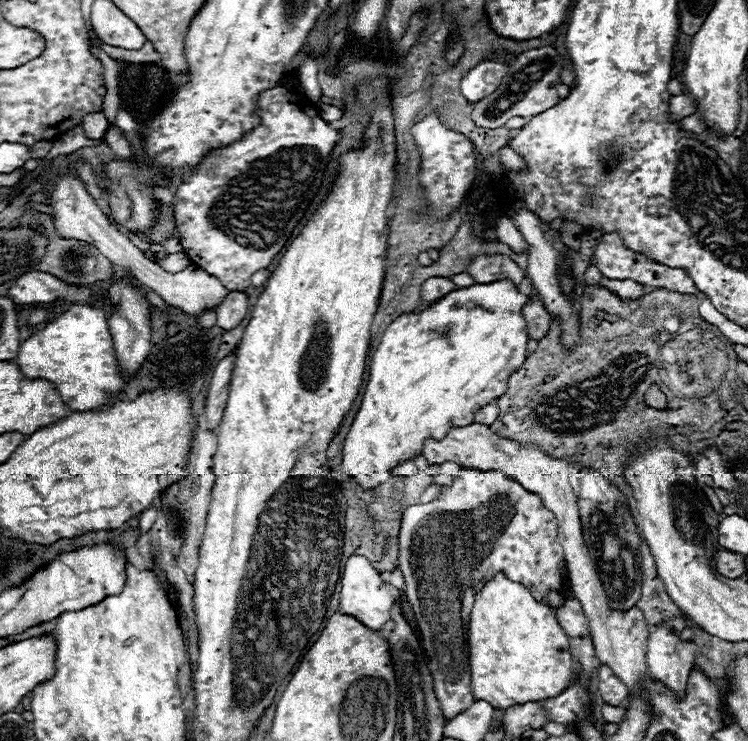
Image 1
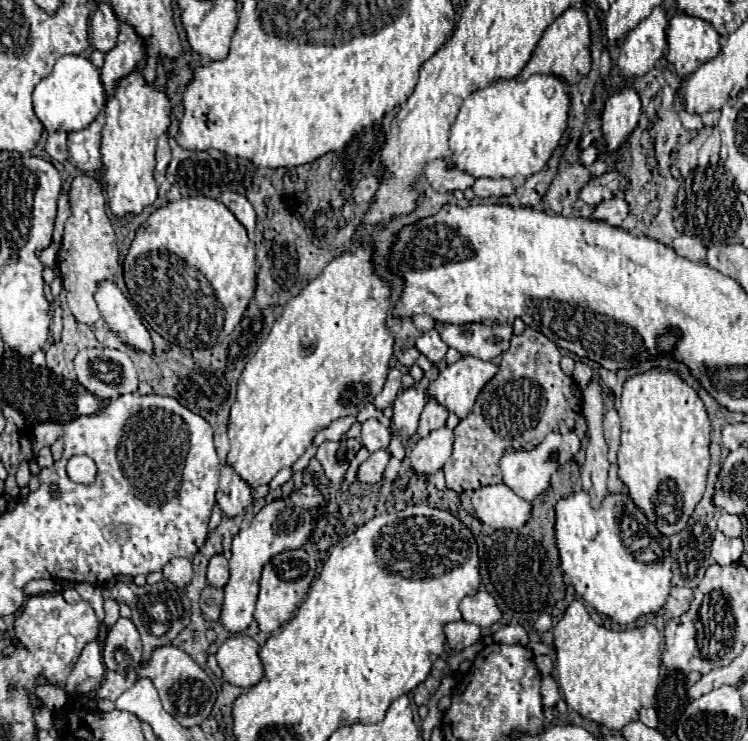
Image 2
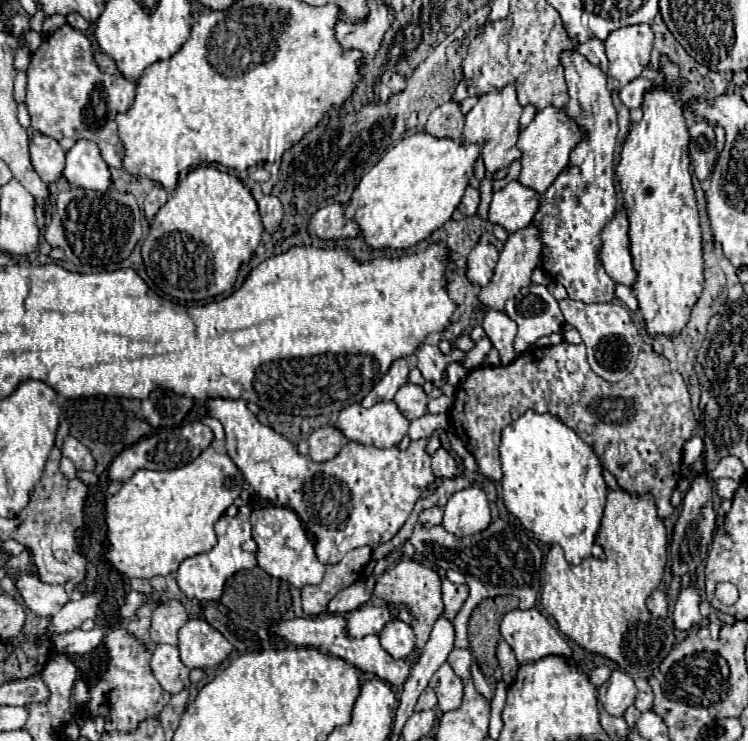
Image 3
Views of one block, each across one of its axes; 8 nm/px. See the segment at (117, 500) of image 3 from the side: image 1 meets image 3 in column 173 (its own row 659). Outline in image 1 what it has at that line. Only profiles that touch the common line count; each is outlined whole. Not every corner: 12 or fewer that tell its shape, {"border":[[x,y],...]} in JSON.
{"border":[[504,574],[476,596],[472,694],[496,710],[574,678],[556,614]]}

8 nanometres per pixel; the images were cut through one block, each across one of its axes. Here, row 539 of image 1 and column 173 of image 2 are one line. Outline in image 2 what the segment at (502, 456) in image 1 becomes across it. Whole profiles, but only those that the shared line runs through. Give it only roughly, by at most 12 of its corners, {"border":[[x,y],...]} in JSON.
{"border":[[174,558],[164,566],[164,578],[180,588],[192,580],[192,562]]}

